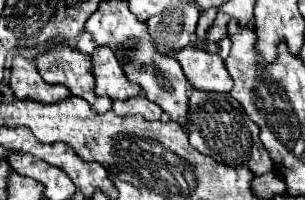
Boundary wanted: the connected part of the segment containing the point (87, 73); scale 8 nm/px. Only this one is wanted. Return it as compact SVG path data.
M56 43L54 49L36 59L36 67L46 83L66 85L72 95L84 97L96 113L112 109L112 101L108 97L98 97L94 93L90 55L74 51L66 43Z

